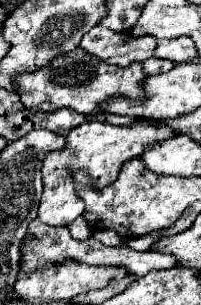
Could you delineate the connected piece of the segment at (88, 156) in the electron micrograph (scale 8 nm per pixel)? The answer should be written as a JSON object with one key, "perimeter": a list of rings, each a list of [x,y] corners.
{"perimeter":[[[88,121],[78,127],[74,127],[66,135],[64,149],[58,149],[54,153],[48,153],[42,165],[44,175],[44,191],[40,199],[40,211],[38,219],[46,225],[68,225],[84,211],[84,201],[78,197],[74,175],[76,171],[84,171],[84,175],[94,183],[96,189],[104,189],[110,183],[116,181],[118,171],[124,161],[138,157],[144,151],[144,145],[152,145],[152,141],[160,141],[164,137],[172,137],[174,131],[166,125],[158,123],[144,123],[134,127],[116,127],[108,123]]]}

